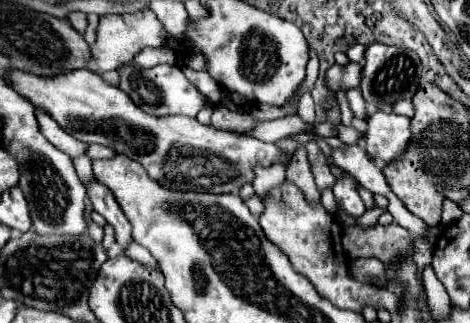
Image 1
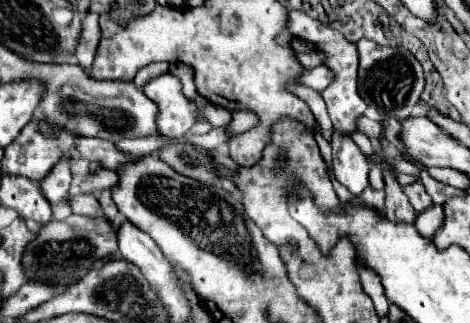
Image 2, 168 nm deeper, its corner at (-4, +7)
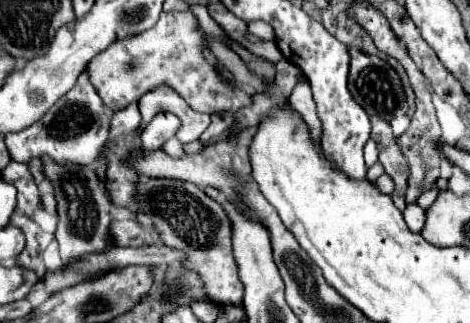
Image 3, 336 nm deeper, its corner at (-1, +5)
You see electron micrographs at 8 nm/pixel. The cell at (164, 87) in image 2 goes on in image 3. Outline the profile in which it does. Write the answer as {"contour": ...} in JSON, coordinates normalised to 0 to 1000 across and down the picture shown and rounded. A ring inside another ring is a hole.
{"contour":[[[332,356],[302,406],[302,455],[311,467],[340,461],[349,437],[370,424],[370,406],[379,406],[379,368],[370,356]]]}

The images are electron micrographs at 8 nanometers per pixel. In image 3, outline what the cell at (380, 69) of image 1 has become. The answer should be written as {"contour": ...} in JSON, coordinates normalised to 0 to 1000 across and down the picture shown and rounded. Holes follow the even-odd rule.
{"contour":[[[757,146],[740,152],[745,164],[745,232],[740,232],[740,276],[753,300],[753,313],[783,350],[783,356],[804,356],[817,375],[830,375],[834,362],[864,356],[868,319],[855,282],[855,257],[843,232],[843,220],[809,176],[800,170],[774,170]]]}

